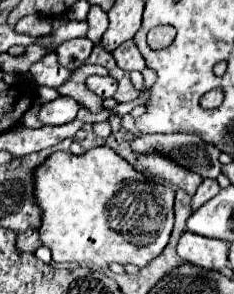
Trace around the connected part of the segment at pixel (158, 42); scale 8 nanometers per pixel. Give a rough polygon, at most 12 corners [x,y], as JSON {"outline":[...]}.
{"outline":[[160,25],[148,31],[148,47],[160,50],[168,47],[176,29]]}

